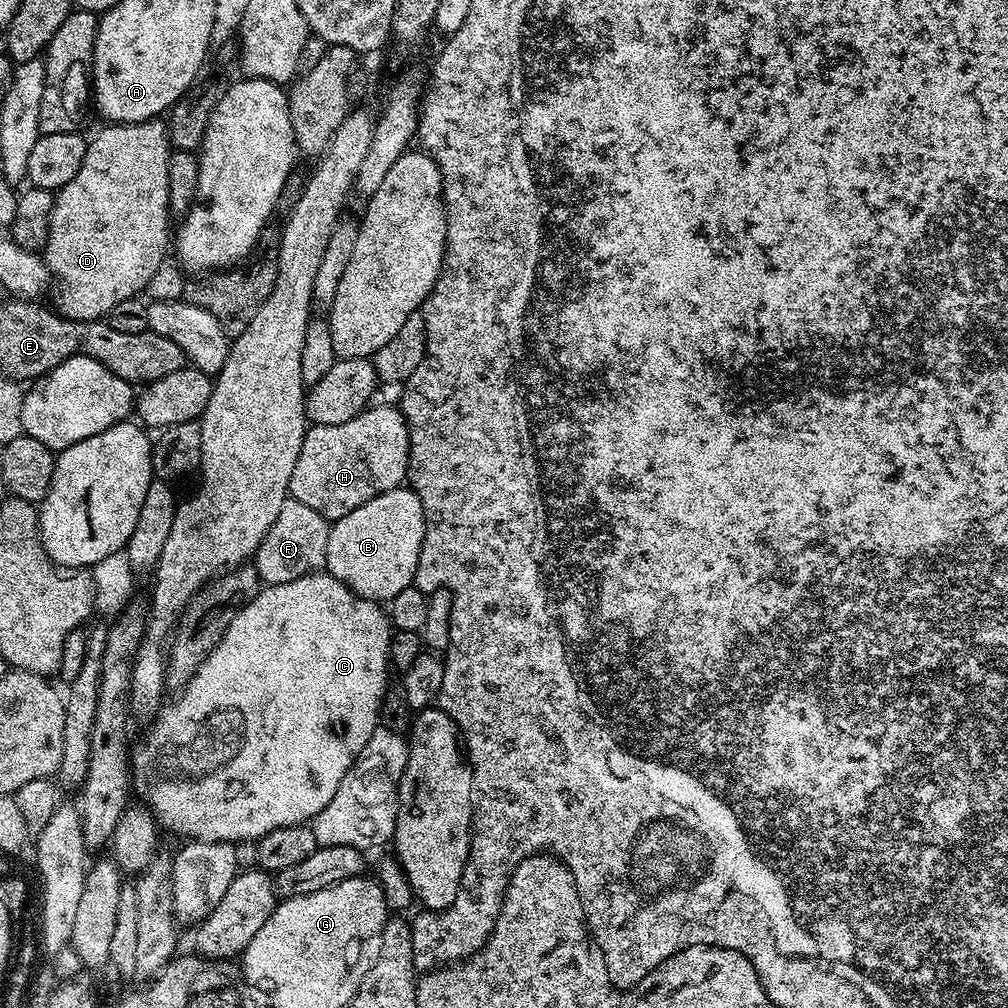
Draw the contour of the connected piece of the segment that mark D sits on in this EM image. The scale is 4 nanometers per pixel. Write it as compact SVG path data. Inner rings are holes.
M163 119L143 120L137 124L113 124L109 123L108 128L104 128L96 137L88 140L86 158L82 158L82 166L78 166L78 174L66 182L55 193L52 201L52 214L50 216L50 230L48 231L48 241L44 244L42 255L44 262L48 266L49 273L58 283L64 287L64 293L60 296L58 311L66 320L98 320L107 317L114 306L123 300L131 300L139 297L147 289L150 278L154 270L163 262L170 252L170 228L168 232L168 158L170 155L170 145L168 142L168 126Z

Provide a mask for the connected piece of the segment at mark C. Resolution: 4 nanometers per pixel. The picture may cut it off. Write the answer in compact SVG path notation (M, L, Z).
M327 570L294 578L294 582L261 587L255 598L232 619L222 642L218 642L202 666L198 666L194 678L190 678L188 685L177 695L180 697L177 700L169 699L151 721L148 752L152 755L152 785L148 788L146 802L157 825L163 831L165 828L176 836L185 836L183 839L188 842L201 840L236 844L241 840L258 841L270 834L270 830L278 830L282 826L308 824L319 812L326 810L330 798L334 798L338 786L342 786L342 778L346 778L366 742L370 742L370 734L374 734L381 723L380 703L384 700L384 683L390 673L388 647L393 631L389 613L377 601L360 597Z

